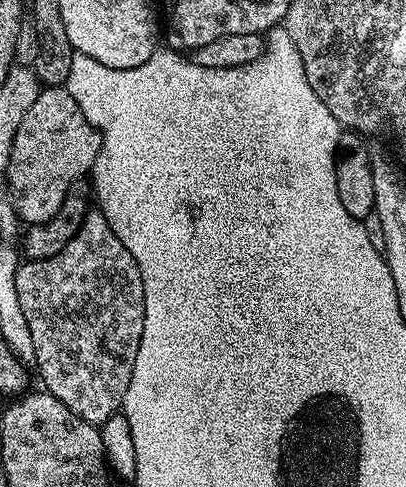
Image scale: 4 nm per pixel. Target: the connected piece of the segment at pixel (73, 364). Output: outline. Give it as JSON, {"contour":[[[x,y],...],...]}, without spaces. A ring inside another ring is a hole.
{"contour":[[[92,209],[89,210],[82,229],[78,229],[74,241],[70,241],[70,245],[66,245],[66,249],[62,249],[62,253],[49,259],[21,262],[16,274],[16,284],[18,285],[18,302],[22,304],[26,325],[30,325],[30,337],[34,337],[34,353],[36,354],[34,367],[35,370],[40,370],[40,379],[44,382],[41,383],[43,390],[47,391],[49,395],[58,397],[58,401],[62,401],[62,405],[66,405],[66,409],[70,409],[75,415],[82,417],[82,421],[101,425],[123,408],[126,389],[130,385],[130,373],[134,373],[134,357],[138,357],[138,341],[142,341],[144,286],[142,285],[142,273],[138,269],[134,257],[128,252],[126,245],[122,245],[122,241],[118,241],[114,229],[106,221],[104,214],[98,209]]]}

